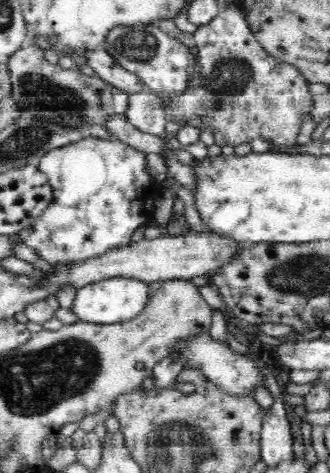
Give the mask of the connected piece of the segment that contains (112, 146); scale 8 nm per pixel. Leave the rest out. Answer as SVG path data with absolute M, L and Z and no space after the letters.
M88 136L45 153L39 159L38 170L44 171L53 190L53 203L44 209L42 215L18 232L19 241L32 247L48 263L78 264L92 260L110 250L127 246L130 237L140 226L148 225L154 219L154 204L164 189L162 182L156 182L146 173L146 156L141 150L126 145L118 139L104 140Z

